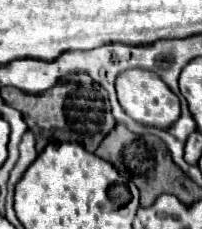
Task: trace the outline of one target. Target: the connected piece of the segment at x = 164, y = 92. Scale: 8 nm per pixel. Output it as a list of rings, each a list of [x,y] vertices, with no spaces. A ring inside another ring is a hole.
[[[127,70],[117,76],[117,96],[125,114],[143,126],[153,126],[159,130],[169,130],[181,116],[179,98],[169,90],[169,86],[151,70]]]

